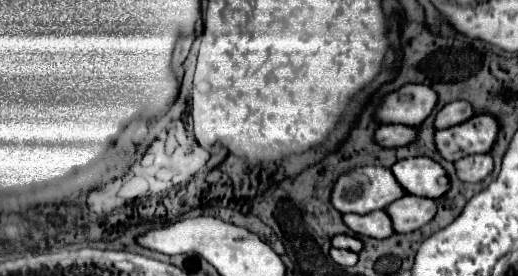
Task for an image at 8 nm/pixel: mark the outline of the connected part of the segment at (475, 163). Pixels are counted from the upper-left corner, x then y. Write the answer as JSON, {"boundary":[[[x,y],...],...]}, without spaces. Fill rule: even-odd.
{"boundary":[[[471,154],[471,156],[465,156],[463,160],[457,160],[455,168],[457,168],[457,176],[463,182],[481,182],[493,170],[493,156],[491,154],[475,154],[475,156]]]}

